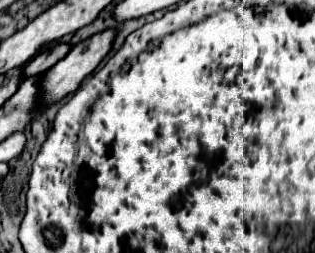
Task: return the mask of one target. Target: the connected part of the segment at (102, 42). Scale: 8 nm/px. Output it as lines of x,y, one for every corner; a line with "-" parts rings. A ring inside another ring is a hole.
105,29
81,43
77,43
65,59
61,59
51,71
45,71
41,77
43,103
51,105
65,95
79,89
81,81
91,75
105,55
111,51
111,45
117,37
117,29

